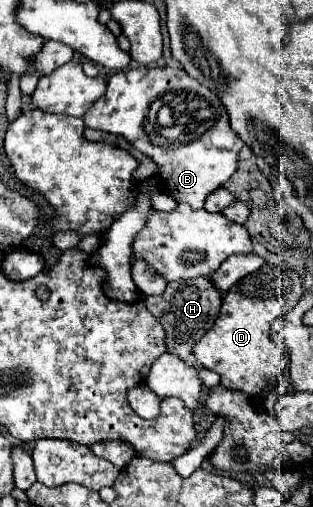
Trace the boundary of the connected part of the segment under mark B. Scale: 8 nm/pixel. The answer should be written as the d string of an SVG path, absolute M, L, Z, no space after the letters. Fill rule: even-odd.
M135 66L115 72L107 82L105 94L85 112L85 126L119 134L131 142L135 150L143 152L157 164L163 190L177 202L187 202L193 208L201 208L205 198L231 178L231 174L237 170L239 150L243 146L243 140L239 140L239 136L229 126L229 116L221 100L209 88L203 88L195 78L187 76L181 68L171 66ZM167 92L175 92L175 98L169 106L173 108L175 122L189 128L191 142L161 148L149 142L143 124L149 106ZM197 124L209 124L209 128L201 134L195 134Z

